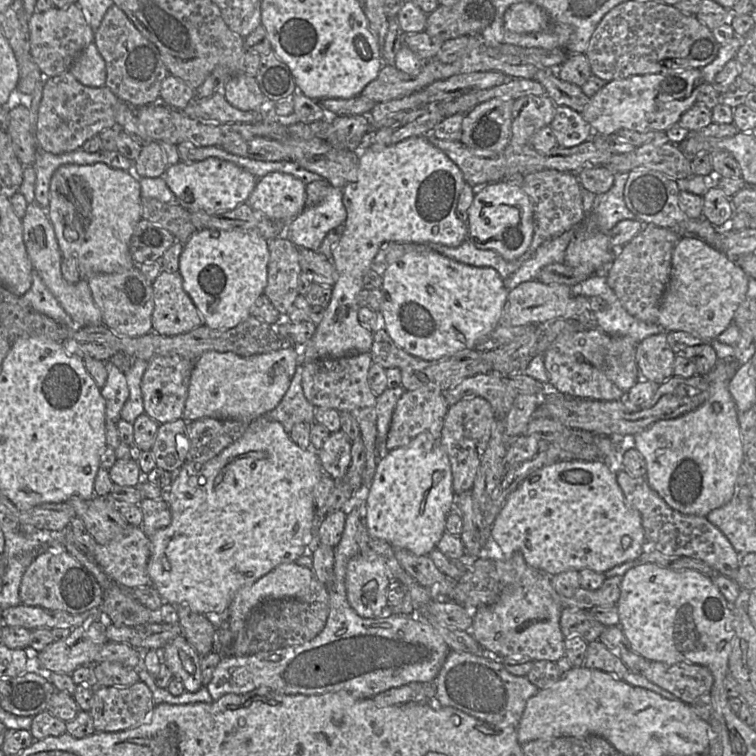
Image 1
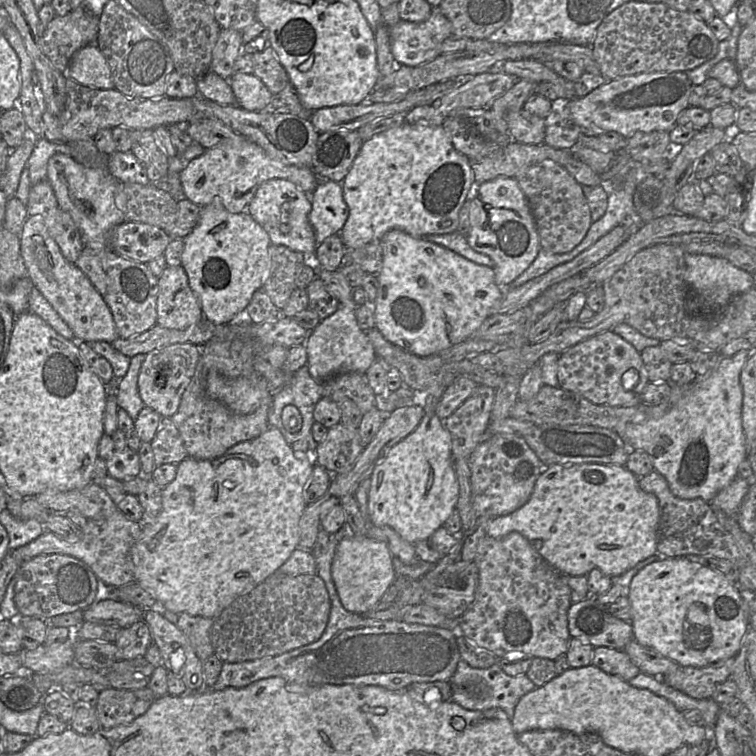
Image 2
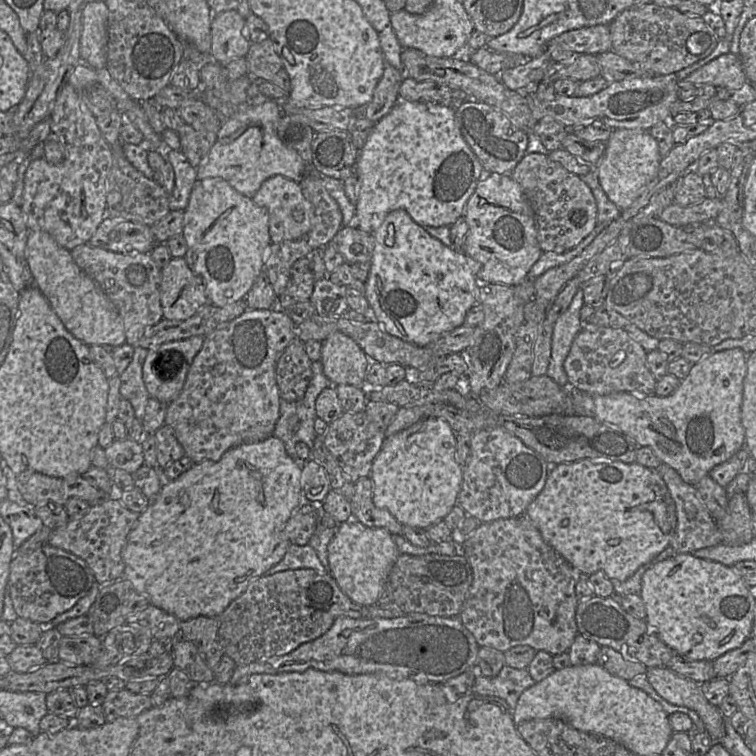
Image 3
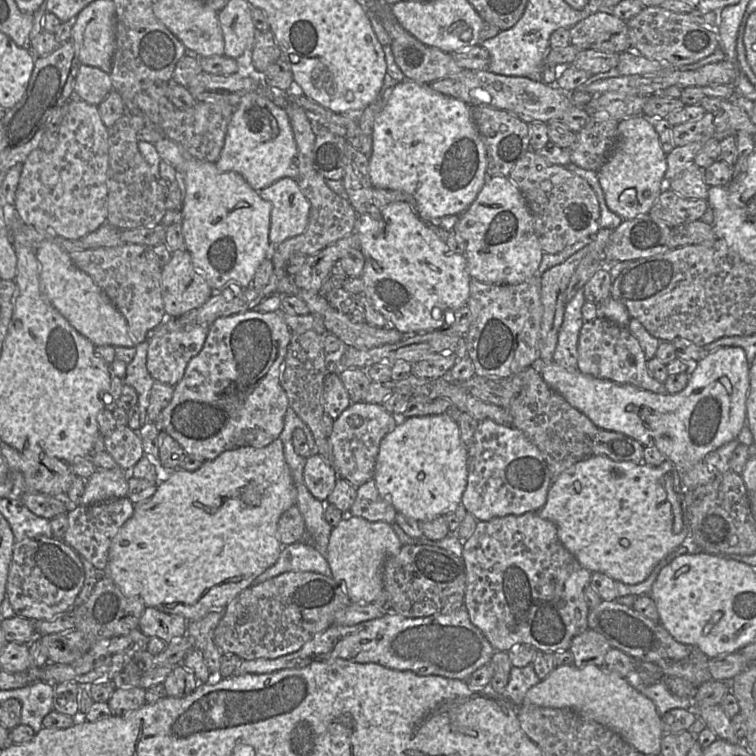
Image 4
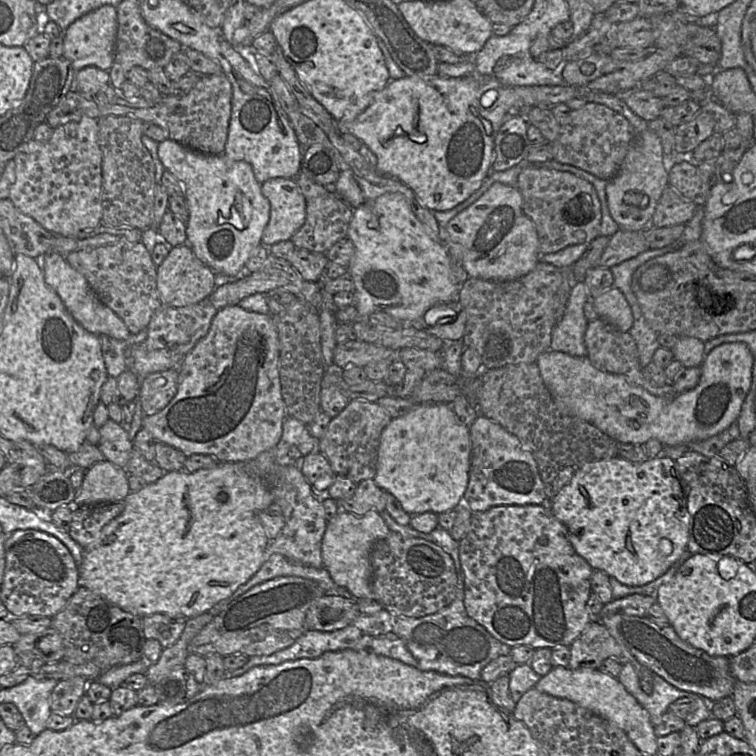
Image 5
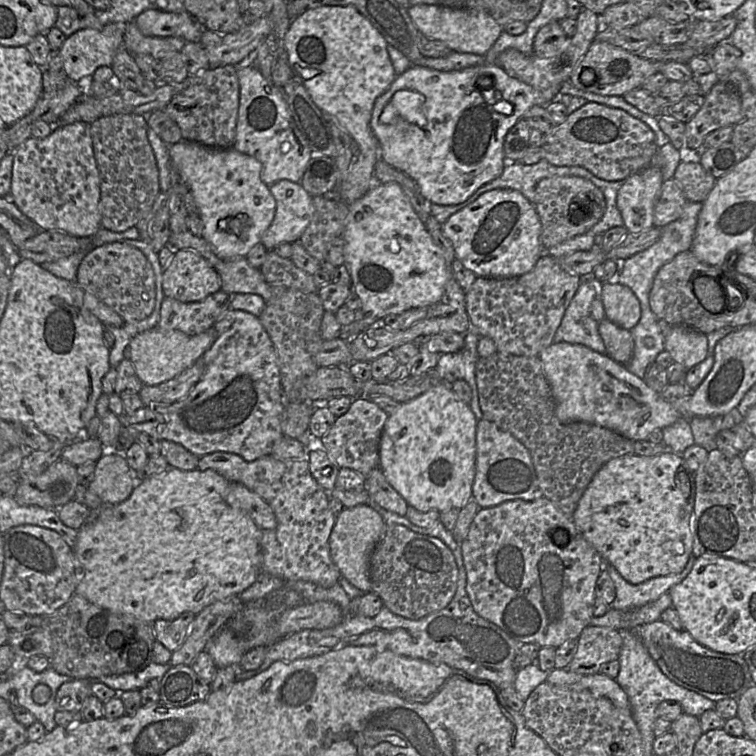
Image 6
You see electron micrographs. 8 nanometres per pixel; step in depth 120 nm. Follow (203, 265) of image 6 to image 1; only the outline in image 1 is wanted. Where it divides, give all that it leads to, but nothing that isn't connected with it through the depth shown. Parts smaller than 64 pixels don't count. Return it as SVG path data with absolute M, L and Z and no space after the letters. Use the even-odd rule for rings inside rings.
M161 271L152 283L154 310L152 332L175 336L203 324L203 316L183 288L180 272Z

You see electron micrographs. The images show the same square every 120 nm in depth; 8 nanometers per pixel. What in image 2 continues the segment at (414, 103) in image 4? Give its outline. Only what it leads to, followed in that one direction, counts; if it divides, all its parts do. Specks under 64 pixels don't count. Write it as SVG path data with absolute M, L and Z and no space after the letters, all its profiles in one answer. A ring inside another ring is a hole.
M427 123L392 127L363 142L348 174L343 180L343 197L349 208L341 237L346 249L356 249L382 239L390 230L398 229L412 237L459 231L459 211L475 183L470 160L457 151L441 126Z

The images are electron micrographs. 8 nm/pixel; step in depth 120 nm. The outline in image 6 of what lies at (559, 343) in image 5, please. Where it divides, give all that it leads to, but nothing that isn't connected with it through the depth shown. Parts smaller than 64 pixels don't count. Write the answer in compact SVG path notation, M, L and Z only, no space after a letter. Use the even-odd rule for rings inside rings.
M593 275L581 283L568 305L553 342L582 344L600 354L606 354L605 345L598 331L598 323L591 315L591 304L599 297L600 285Z

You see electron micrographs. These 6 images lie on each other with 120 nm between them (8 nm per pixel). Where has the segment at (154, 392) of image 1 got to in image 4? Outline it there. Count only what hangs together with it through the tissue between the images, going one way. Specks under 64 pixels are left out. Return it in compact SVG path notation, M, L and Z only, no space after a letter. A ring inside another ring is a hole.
M167 317L150 331L148 341L147 369L151 376L162 383L175 386L184 376L186 367L194 356L202 350L209 328L208 326L180 323L178 317Z

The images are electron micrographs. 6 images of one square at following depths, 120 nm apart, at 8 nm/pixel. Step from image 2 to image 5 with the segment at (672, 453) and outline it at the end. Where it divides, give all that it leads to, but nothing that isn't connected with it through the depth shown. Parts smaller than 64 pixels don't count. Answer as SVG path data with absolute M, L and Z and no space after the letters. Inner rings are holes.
M723 343L705 357L700 366L700 380L695 388L678 394L673 399L663 399L633 384L623 375L596 368L587 356L576 357L549 349L537 358L542 379L556 407L563 415L577 417L593 424L617 442L643 445L650 439L657 439L664 446L687 445L691 442L706 440L736 422L752 384L753 363L753 355L747 344Z

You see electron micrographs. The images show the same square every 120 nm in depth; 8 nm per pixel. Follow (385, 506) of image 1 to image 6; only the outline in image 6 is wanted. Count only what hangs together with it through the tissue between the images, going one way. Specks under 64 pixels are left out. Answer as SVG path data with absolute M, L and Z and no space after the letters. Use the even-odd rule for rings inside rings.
M442 382L416 398L400 403L397 410L390 414L384 425L380 440L379 467L387 482L405 499L407 504L418 511L427 512L436 510L444 512L450 509L462 509L473 498L472 486L476 473L476 428L478 419L471 410L469 404L461 401L452 390L452 385Z

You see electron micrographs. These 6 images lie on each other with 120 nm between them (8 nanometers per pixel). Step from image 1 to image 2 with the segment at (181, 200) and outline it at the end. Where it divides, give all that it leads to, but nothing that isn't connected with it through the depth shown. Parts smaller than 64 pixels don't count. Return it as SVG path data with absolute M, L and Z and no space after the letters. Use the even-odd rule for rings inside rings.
M243 139L240 144L208 148L202 155L190 160L180 173L183 191L189 200L202 207L220 201L233 213L246 210L260 185L272 178L288 179L306 193L312 193L319 184L318 176L311 167L285 164L270 157L261 146L248 139Z

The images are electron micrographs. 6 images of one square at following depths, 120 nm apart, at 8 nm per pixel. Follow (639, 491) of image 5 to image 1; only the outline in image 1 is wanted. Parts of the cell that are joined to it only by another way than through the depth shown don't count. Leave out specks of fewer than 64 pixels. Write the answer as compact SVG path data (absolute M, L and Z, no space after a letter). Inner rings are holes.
M561 460L549 465L543 466L531 473L521 484L507 497L502 509L497 514L490 530L490 546L493 553L502 558L509 558L515 552L520 552L528 565L539 569L542 572L552 576L568 570L580 571L584 568L590 568L597 572L606 572L611 568L624 562L638 559L646 549L645 532L642 526L640 513L632 508L626 501L624 494L617 483L614 466L608 466L603 460Z

